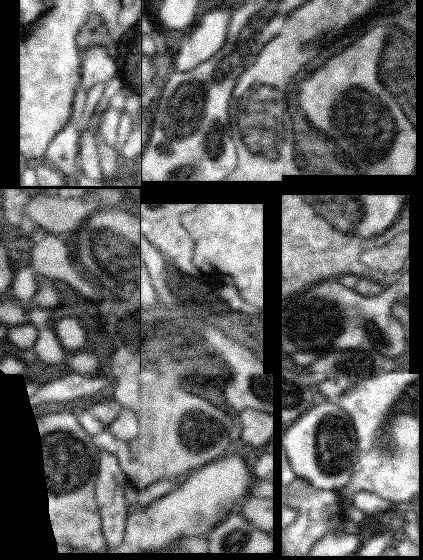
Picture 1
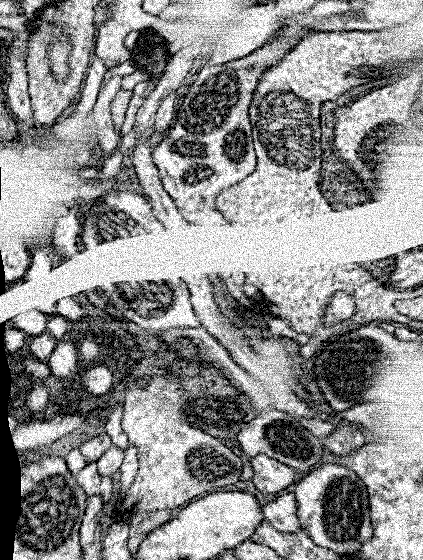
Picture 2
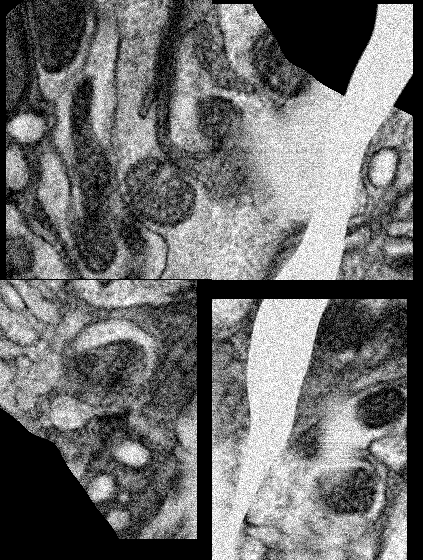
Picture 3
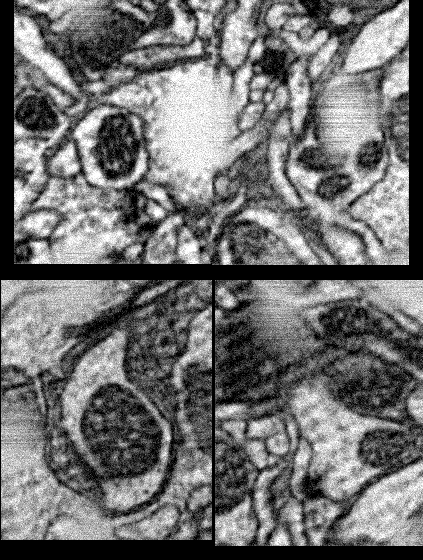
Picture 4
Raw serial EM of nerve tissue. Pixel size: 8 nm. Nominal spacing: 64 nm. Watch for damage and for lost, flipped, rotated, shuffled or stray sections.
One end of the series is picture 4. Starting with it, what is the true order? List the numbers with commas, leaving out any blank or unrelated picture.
4, 2, 1, 3

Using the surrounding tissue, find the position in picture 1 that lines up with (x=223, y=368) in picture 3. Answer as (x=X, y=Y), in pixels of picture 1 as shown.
(x=208, y=328)

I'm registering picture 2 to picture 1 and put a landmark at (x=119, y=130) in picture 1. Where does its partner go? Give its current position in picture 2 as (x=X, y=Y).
(x=126, y=118)

